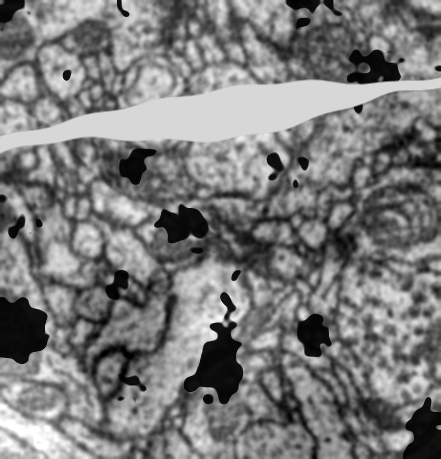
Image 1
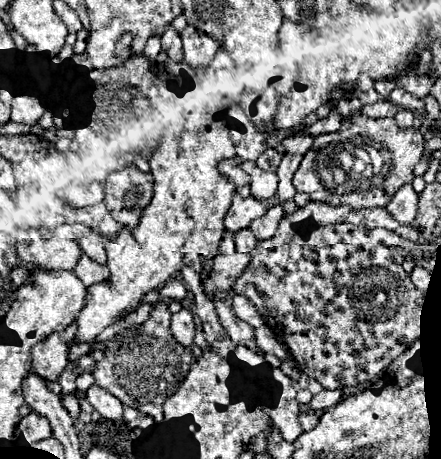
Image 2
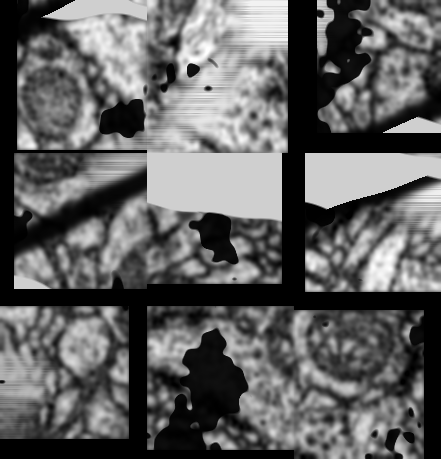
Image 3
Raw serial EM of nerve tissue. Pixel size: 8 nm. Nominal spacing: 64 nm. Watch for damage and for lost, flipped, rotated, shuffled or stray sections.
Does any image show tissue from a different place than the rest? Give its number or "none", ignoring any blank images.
none

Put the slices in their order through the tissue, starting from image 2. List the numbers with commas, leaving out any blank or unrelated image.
2, 3, 1

